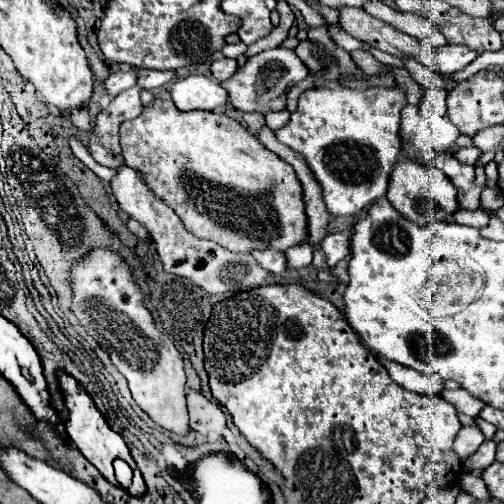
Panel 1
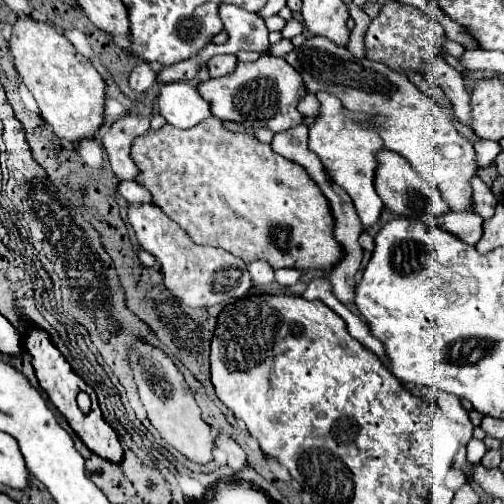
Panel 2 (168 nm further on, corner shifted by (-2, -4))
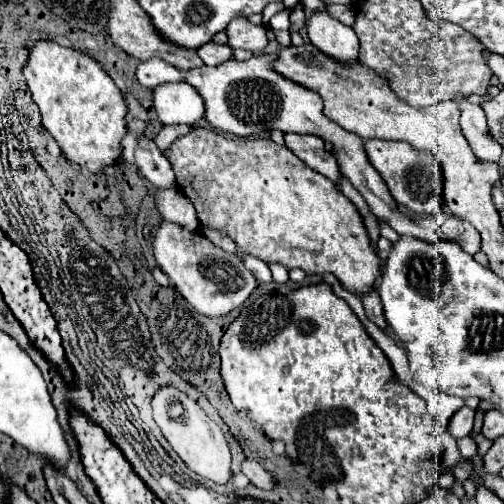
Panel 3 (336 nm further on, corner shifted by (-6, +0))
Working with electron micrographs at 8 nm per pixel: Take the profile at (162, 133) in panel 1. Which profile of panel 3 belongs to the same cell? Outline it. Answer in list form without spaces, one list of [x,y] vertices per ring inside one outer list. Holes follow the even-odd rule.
[[[192,126],[190,132],[186,136],[180,136],[176,142],[172,142],[166,150],[164,150],[164,156],[168,158],[168,162],[172,164],[172,170],[176,174],[176,184],[178,184],[178,190],[192,202],[192,206],[196,208],[196,218],[200,222],[200,226],[206,226],[210,230],[216,230],[220,232],[222,236],[228,236],[236,242],[236,250],[240,256],[254,256],[254,258],[260,258],[264,260],[266,264],[282,264],[286,270],[292,270],[292,268],[302,268],[306,274],[334,274],[342,286],[350,292],[368,292],[370,286],[376,282],[378,274],[380,274],[380,258],[376,256],[376,250],[370,246],[370,240],[368,240],[368,234],[366,234],[366,228],[362,224],[362,218],[356,210],[356,206],[340,192],[340,188],[336,188],[334,182],[326,180],[326,176],[322,176],[320,172],[312,170],[310,166],[306,166],[302,160],[298,160],[286,146],[278,146],[276,142],[272,142],[270,138],[250,138],[250,140],[242,140],[242,138],[228,138],[216,130],[208,130],[208,128],[202,128],[202,126]]]

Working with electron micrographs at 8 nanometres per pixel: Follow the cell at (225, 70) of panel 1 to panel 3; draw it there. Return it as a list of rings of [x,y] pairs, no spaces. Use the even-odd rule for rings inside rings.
[[[210,42],[210,44],[204,44],[202,48],[198,48],[198,56],[204,60],[206,66],[218,66],[232,58],[232,48]]]

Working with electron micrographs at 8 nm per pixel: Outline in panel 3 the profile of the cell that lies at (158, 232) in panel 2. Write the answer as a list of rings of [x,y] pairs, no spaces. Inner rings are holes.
[[[162,220],[154,232],[154,256],[160,270],[170,278],[174,288],[188,300],[200,314],[210,318],[222,316],[238,308],[256,288],[256,278],[246,270],[238,256],[210,244],[198,230],[188,230],[180,224]]]

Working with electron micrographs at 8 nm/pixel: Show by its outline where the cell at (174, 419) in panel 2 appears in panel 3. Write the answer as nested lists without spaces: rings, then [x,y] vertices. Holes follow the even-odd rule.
[[[162,386],[152,396],[152,410],[154,410],[154,420],[160,426],[164,438],[170,442],[174,452],[184,460],[184,464],[192,472],[218,484],[224,484],[232,476],[230,448],[220,426],[212,422],[206,416],[206,412],[192,398],[188,398],[188,394],[184,394],[174,386]]]

